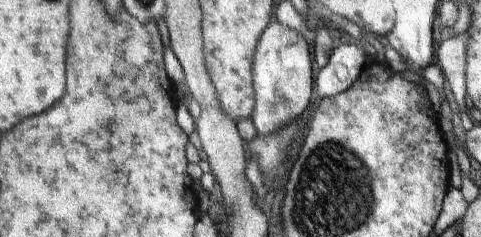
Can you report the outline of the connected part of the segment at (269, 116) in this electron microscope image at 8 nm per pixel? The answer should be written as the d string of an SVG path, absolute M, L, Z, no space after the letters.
M278 21L266 25L252 59L254 109L250 121L256 129L256 137L268 137L280 131L288 121L300 117L300 113L306 109L314 93L310 53L310 37L304 31L294 31Z

